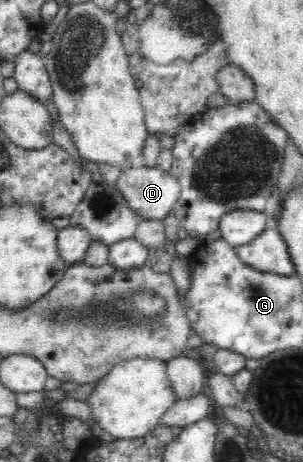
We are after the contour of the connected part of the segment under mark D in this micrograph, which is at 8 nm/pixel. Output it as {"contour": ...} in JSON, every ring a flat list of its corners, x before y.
{"contour":[[139,163,131,168,121,169,115,186,124,195,128,207,134,212,138,212,146,220,163,220,174,209,181,191,178,181,169,171,160,168,158,164,144,166]]}

